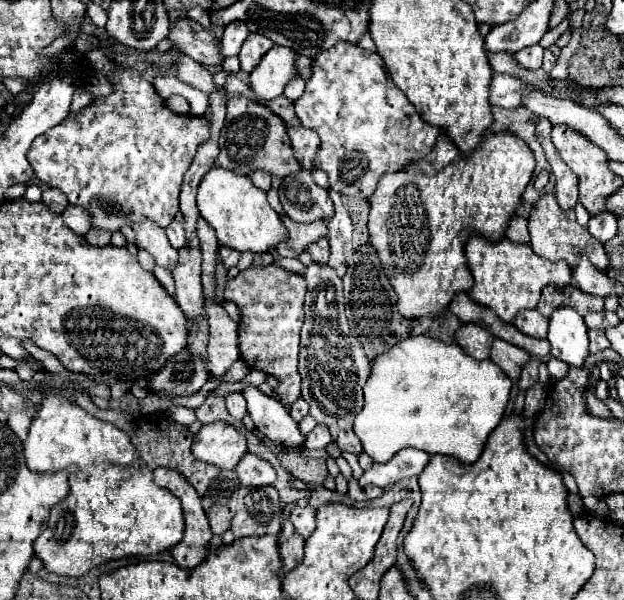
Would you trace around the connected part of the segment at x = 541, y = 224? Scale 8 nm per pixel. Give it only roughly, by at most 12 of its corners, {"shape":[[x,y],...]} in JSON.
{"shape":[[554,194],[540,196],[530,228],[532,250],[570,268],[586,254],[600,270],[608,256]]}

